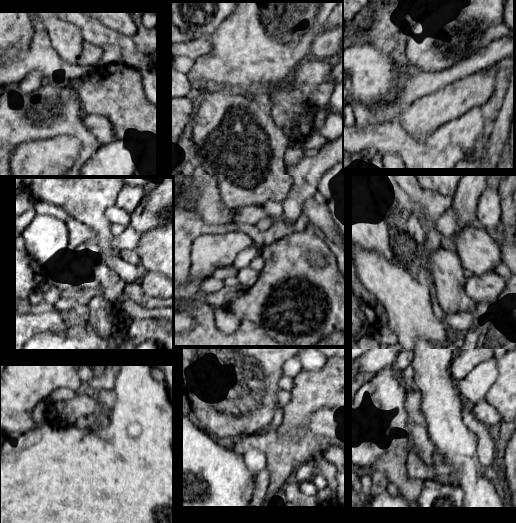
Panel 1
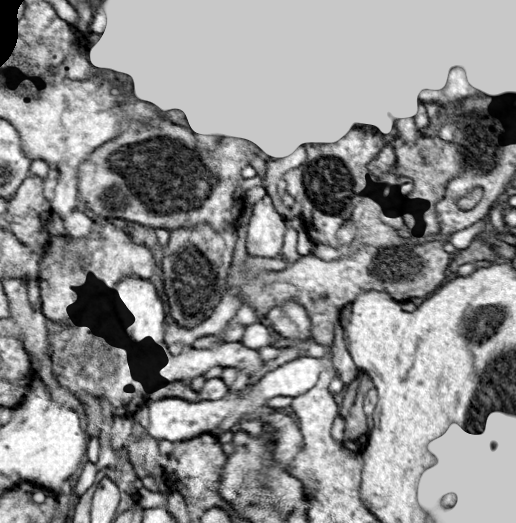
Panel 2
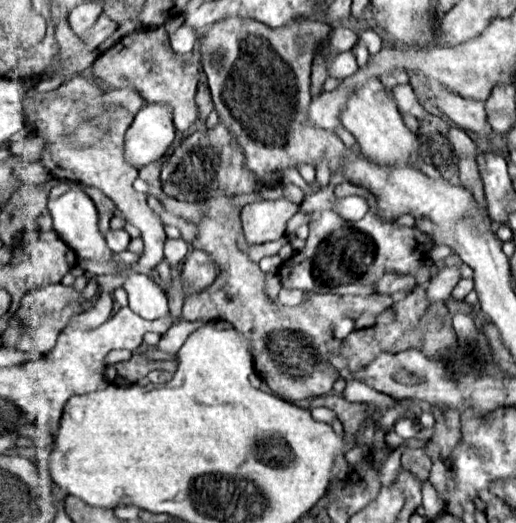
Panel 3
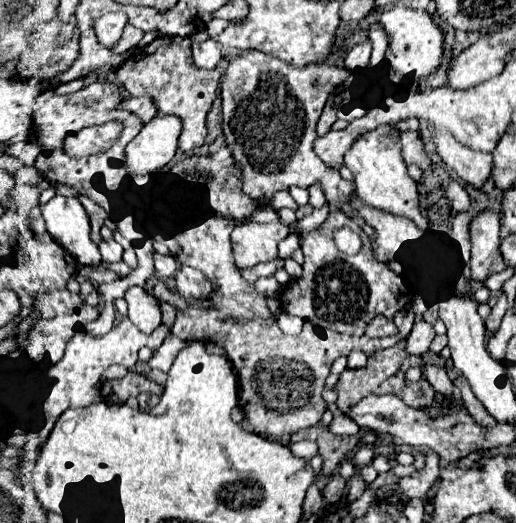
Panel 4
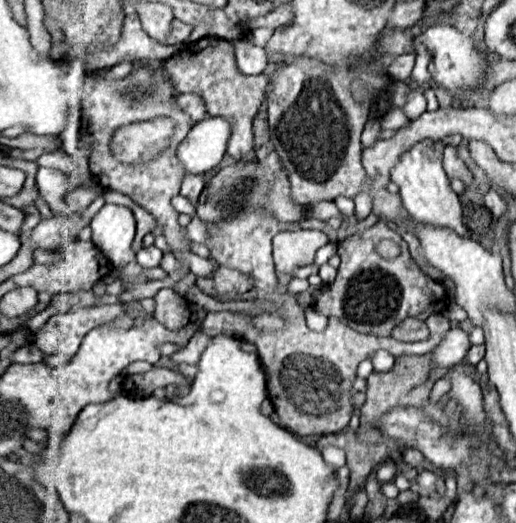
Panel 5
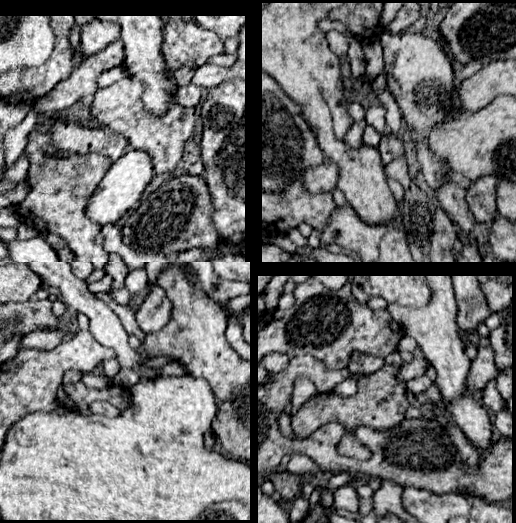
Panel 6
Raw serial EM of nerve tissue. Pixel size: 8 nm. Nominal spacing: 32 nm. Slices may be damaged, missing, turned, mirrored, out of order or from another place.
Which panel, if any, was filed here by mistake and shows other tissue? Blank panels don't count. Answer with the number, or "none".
none

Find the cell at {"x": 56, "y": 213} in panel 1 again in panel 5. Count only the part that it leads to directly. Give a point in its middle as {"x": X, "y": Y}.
{"x": 117, "y": 198}

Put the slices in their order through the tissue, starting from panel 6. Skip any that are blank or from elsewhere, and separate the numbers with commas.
6, 2, 3, 4, 5, 1

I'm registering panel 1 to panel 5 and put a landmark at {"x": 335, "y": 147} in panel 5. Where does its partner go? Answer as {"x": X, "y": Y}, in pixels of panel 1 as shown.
{"x": 260, "y": 164}

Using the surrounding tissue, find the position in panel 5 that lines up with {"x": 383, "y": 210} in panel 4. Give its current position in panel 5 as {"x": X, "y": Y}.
{"x": 426, "y": 220}

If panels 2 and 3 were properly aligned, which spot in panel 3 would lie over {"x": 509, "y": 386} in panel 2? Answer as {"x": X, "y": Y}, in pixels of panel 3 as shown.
{"x": 243, "y": 501}

